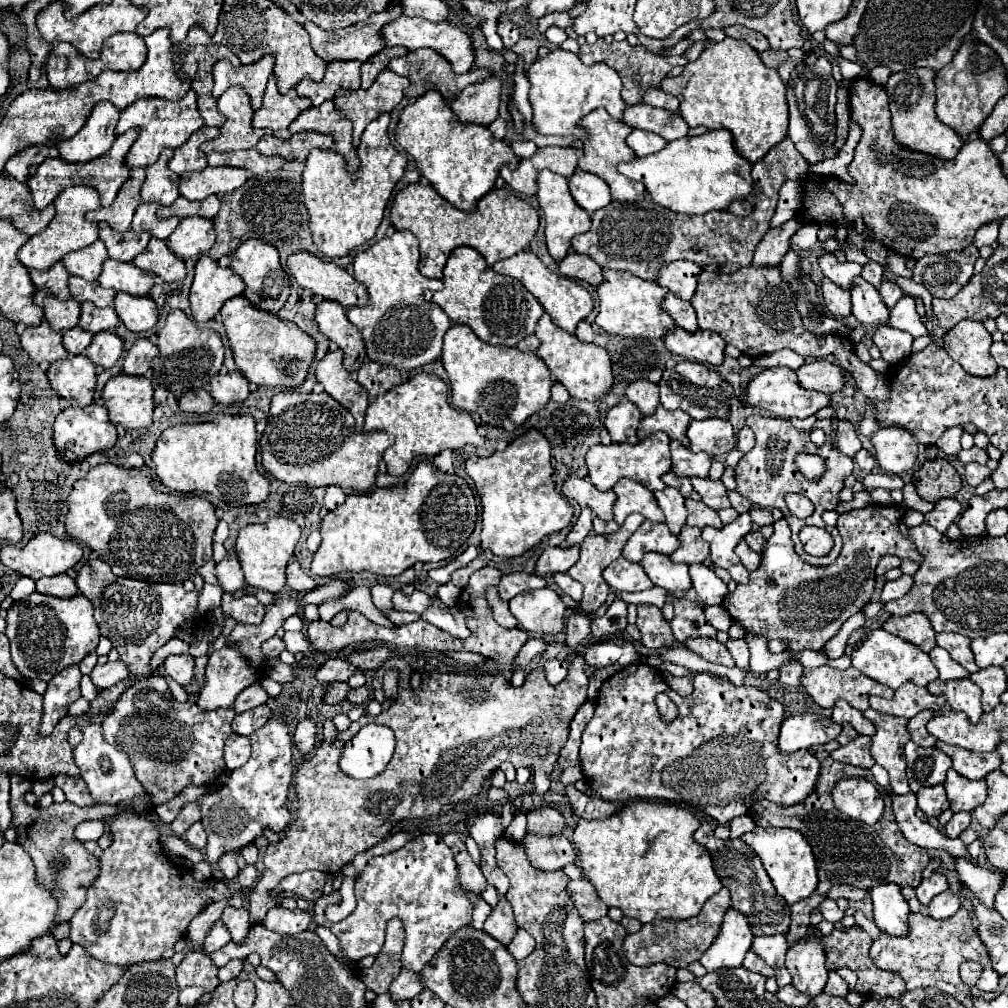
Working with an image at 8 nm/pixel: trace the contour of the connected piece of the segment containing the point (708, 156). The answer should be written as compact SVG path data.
M726 130L706 132L696 138L680 138L656 154L618 164L618 172L630 180L642 182L656 204L684 214L728 210L734 200L746 200L754 190L750 170L752 164L738 154L734 136Z

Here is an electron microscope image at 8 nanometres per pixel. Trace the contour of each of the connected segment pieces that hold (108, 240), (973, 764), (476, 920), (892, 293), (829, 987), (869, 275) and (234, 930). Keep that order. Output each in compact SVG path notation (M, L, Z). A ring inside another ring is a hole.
M100 222L98 226L100 226L100 240L106 244L108 256L122 262L134 260L152 238L152 234L146 234L146 232L134 232L134 230L116 232L104 222Z
M936 742L936 748L952 758L954 770L970 780L982 780L990 770L996 770L1000 766L1000 754L986 752L986 754L974 754L972 750L962 750L944 742Z
M466 894L468 896L468 900L472 902L472 906L474 906L474 918L472 918L472 926L476 928L476 930L480 930L482 928L482 924L484 924L484 920L488 918L488 914L490 914L490 906L482 900L482 896L478 896L478 898L474 898L474 894Z
M884 280L878 292L880 292L880 296L884 298L884 302L886 302L888 308L892 308L892 306L902 298L902 294L904 294L904 292L902 292L894 282L890 282L890 280Z
M830 972L828 982L824 986L824 992L832 994L832 996L846 996L848 994L848 986L846 986L846 982L836 972Z
M868 262L864 268L862 268L862 278L866 282L870 282L874 288L880 286L882 282L882 266L876 264L876 262Z
M226 906L224 914L222 914L222 922L226 924L226 928L232 934L234 942L240 942L248 930L250 930L250 922L248 922L248 910L246 908L234 908L234 906Z

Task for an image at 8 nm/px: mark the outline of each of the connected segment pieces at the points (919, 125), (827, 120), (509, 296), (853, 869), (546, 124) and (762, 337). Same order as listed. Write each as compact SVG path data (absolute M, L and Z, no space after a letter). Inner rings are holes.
M910 68L910 70L896 72L888 78L884 88L890 96L892 130L894 130L896 140L902 146L908 146L908 148L918 150L918 152L932 154L936 158L950 160L958 154L964 140L956 130L942 124L936 116L936 110L934 110L934 100L936 100L934 78L936 78L936 72L930 70L930 68Z
M818 58L816 64L802 64L786 84L788 88L788 106L790 106L790 130L788 136L796 144L798 152L806 158L808 164L836 156L832 142L836 138L836 82L832 78L832 66L828 58Z
M468 246L452 250L444 266L442 282L444 288L438 292L428 290L426 298L438 302L438 306L450 316L452 322L470 326L474 334L488 344L516 346L522 338L534 332L534 326L544 312L542 304L522 286L522 282L494 272L482 254Z
M824 750L816 752L816 758L820 760L820 766L822 766L820 768L820 778L818 778L814 794L808 796L806 802L796 804L796 806L780 806L780 804L774 804L770 800L758 800L748 810L748 816L754 818L754 822L758 826L764 826L764 828L766 826L794 828L794 830L802 832L808 838L808 844L812 848L816 848L814 856L816 856L818 880L820 882L818 882L818 888L816 888L814 896L790 906L792 922L790 922L790 930L786 934L788 944L794 944L798 938L804 938L810 932L810 912L820 906L820 902L826 898L826 894L830 892L830 888L834 884L852 884L856 888L870 890L872 886L878 886L878 884L884 884L884 882L896 882L900 886L914 886L916 888L922 880L920 878L922 870L930 862L926 850L922 850L920 846L914 846L912 842L906 842L906 838L902 838L902 830L898 830L898 824L894 822L890 796L874 781L870 770L836 762ZM844 776L862 776L875 784L880 795L884 798L886 806L884 816L880 818L878 824L866 826L858 820L852 820L852 818L840 814L834 808L832 798L830 798L830 790ZM806 806L808 806L808 814L806 814Z
M562 48L552 50L548 56L538 58L528 68L530 80L530 104L534 108L534 126L540 134L556 136L574 136L576 142L586 142L588 132L578 124L584 114L596 108L606 108L608 114L616 120L622 120L624 110L628 108L622 100L622 80L614 68L606 64L586 66L572 52Z
M748 266L734 274L712 274L704 270L704 274L700 272L698 276L698 290L690 304L698 314L698 326L702 330L718 332L726 340L726 344L736 346L744 356L750 356L756 360L760 356L778 352L782 348L790 348L804 358L808 356L824 358L828 354L834 354L840 360L842 368L854 374L856 388L864 396L880 402L890 398L890 386L888 386L886 374L874 372L868 364L860 362L854 354L854 346L850 338L832 334L820 340L802 328L800 316L794 308L794 298L788 290L786 280L780 278L778 266L766 268L766 270Z

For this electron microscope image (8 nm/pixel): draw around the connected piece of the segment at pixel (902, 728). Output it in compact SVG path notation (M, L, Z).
M868 708L864 716L872 720L876 726L876 734L872 736L872 756L876 764L888 770L894 794L908 794L910 786L906 782L906 772L904 772L906 770L904 744L910 740L910 734L906 730L908 720L890 714L878 714L872 708Z

